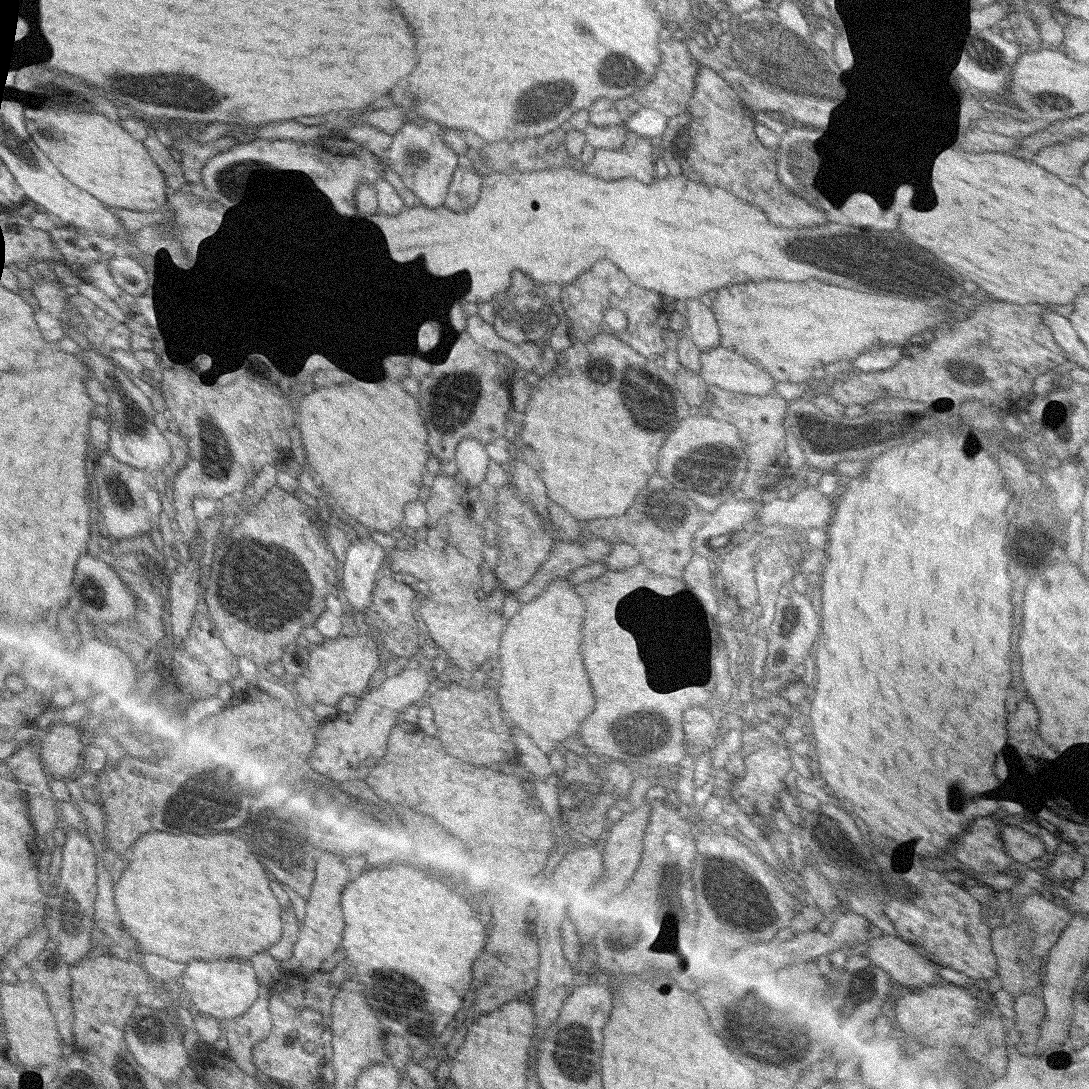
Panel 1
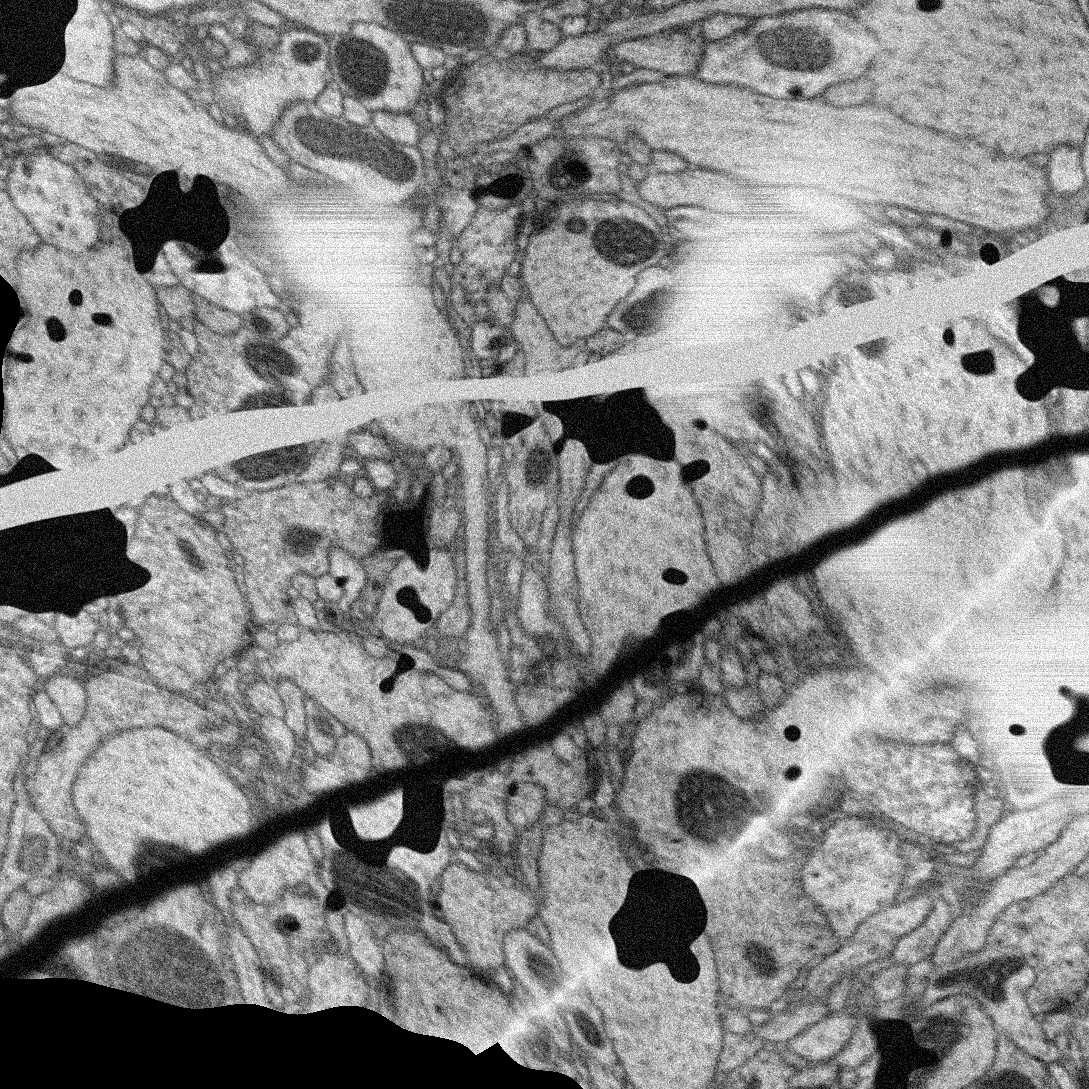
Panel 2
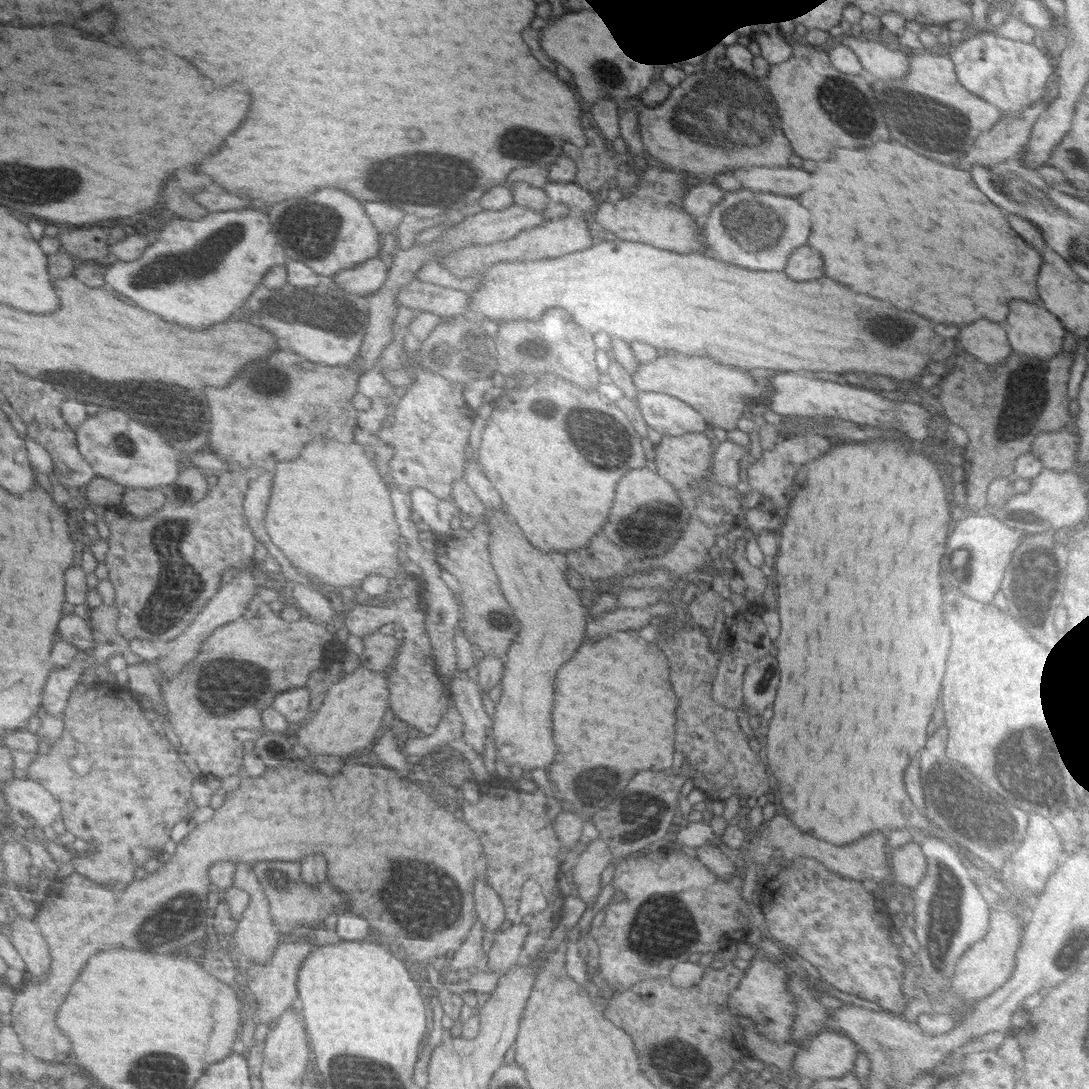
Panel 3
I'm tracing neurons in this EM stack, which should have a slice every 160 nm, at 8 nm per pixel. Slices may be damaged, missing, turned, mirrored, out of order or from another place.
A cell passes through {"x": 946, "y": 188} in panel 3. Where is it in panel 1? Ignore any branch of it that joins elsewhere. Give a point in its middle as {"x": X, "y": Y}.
{"x": 1022, "y": 233}

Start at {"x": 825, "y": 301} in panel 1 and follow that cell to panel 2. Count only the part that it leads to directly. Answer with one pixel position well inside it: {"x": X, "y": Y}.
{"x": 699, "y": 188}

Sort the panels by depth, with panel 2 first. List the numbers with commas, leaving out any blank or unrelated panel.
2, 3, 1

